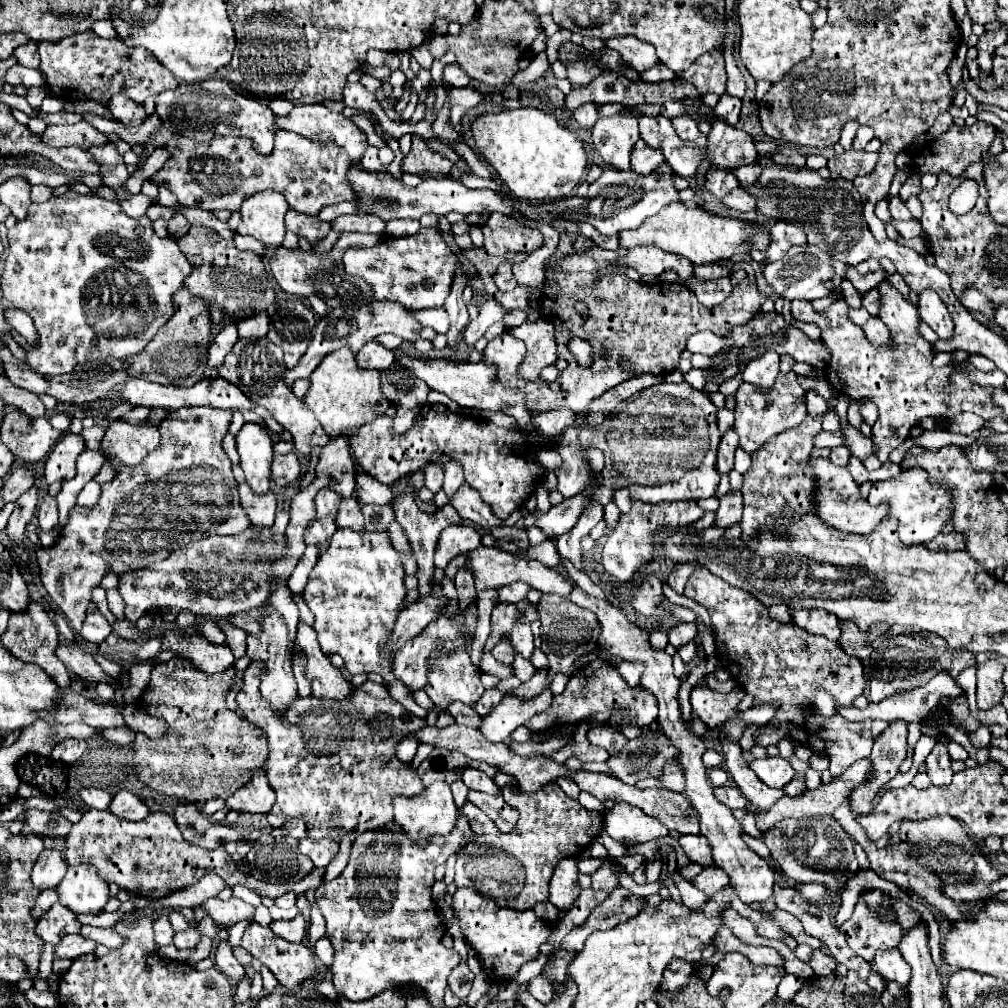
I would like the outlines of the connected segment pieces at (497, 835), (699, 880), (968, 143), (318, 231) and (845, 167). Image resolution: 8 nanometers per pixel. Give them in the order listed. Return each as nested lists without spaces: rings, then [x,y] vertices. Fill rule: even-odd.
[[[520,786],[516,792],[512,788],[500,788],[500,790],[504,800],[520,812],[520,818],[514,830],[504,834],[482,810],[466,800],[462,812],[468,817],[474,839],[478,841],[475,844],[486,847],[486,850],[504,850],[524,864],[524,872],[526,872],[524,886],[518,888],[516,898],[520,894],[526,896],[526,892],[528,894],[532,892],[538,898],[546,896],[548,900],[548,882],[552,878],[556,864],[562,858],[578,856],[592,842],[592,832],[596,832],[596,836],[600,834],[600,830],[604,828],[604,812],[586,810],[578,800],[568,798],[558,786],[546,786],[538,792],[524,792]]]
[[[714,866],[714,868],[704,868],[692,882],[700,892],[704,892],[706,898],[710,898],[714,892],[722,890],[728,886],[728,876],[722,868]]]
[[[974,122],[972,126],[956,126],[952,124],[948,132],[940,134],[936,140],[928,142],[924,148],[918,150],[916,158],[912,160],[912,168],[918,174],[940,174],[940,172],[950,172],[950,176],[960,176],[970,164],[982,160],[982,154],[988,152],[992,140],[996,136],[996,128],[986,124],[986,122]]]
[[[290,208],[286,214],[286,228],[298,236],[308,238],[308,242],[314,244],[330,232],[330,222],[322,222],[316,216],[302,216],[300,212],[294,212]]]
[[[864,150],[842,152],[828,160],[830,176],[832,178],[850,178],[850,180],[854,180],[856,176],[866,176],[874,170],[876,160],[878,160],[878,154],[874,154],[874,152],[864,152]]]

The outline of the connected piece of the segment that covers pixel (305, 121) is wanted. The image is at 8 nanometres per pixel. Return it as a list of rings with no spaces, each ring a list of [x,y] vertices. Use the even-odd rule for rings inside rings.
[[[300,104],[300,106],[294,106],[294,110],[284,116],[284,118],[276,118],[278,126],[282,130],[288,130],[288,132],[296,132],[300,136],[306,136],[314,142],[336,142],[340,148],[346,150],[346,154],[352,158],[352,162],[360,160],[368,148],[368,140],[366,140],[366,134],[364,130],[360,130],[350,118],[346,118],[344,114],[336,114],[332,110],[328,110],[326,106],[320,106],[320,104]]]

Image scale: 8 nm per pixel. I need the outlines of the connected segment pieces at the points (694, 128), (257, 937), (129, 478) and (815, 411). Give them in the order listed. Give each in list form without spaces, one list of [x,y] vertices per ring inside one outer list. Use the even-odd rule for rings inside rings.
[[[686,114],[676,116],[676,118],[672,118],[672,124],[674,124],[676,134],[682,140],[690,140],[690,142],[694,142],[698,146],[706,146],[706,136],[698,130],[698,122],[692,120],[690,116],[686,116]]]
[[[250,924],[244,932],[242,938],[242,948],[248,950],[252,956],[256,956],[264,966],[268,966],[272,970],[272,974],[278,978],[278,982],[288,988],[294,990],[298,988],[304,980],[312,978],[318,974],[318,962],[314,958],[312,948],[308,948],[306,944],[294,944],[294,942],[286,942],[284,938],[276,936],[270,928],[262,928],[258,924]]]
[[[222,408],[174,410],[160,424],[160,434],[162,434],[160,446],[154,452],[150,452],[138,466],[126,466],[126,464],[120,464],[120,460],[110,460],[116,466],[118,476],[112,482],[102,484],[102,494],[98,504],[92,508],[74,506],[70,510],[68,524],[58,534],[56,544],[50,548],[36,550],[40,580],[44,588],[48,590],[50,598],[54,600],[54,604],[58,604],[58,608],[62,610],[72,630],[80,632],[82,622],[88,614],[88,604],[92,602],[92,590],[100,586],[104,574],[120,576],[124,572],[148,568],[150,564],[156,564],[158,560],[164,560],[166,556],[170,556],[170,552],[166,550],[170,544],[186,546],[206,536],[242,534],[250,526],[248,516],[244,514],[240,506],[236,478],[230,468],[232,462],[222,452],[222,438],[226,436],[230,422],[232,422],[232,412],[222,412]]]
[[[808,392],[808,414],[810,416],[826,416],[828,414],[828,402],[816,394],[816,392]]]

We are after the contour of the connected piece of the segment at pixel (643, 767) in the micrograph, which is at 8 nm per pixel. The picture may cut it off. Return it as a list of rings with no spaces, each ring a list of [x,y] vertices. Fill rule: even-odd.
[[[646,732],[628,740],[624,748],[608,758],[608,770],[614,778],[628,786],[636,786],[644,778],[660,778],[668,760],[678,758],[678,748],[670,744],[664,732]]]

